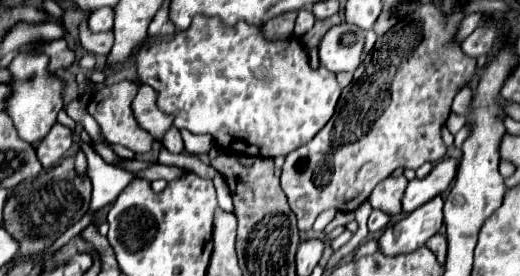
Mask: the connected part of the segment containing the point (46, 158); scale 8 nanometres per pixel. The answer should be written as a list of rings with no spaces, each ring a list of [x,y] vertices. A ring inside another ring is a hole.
[[[55,124],[47,134],[47,138],[37,144],[37,156],[43,168],[49,168],[51,164],[59,162],[69,150],[71,142],[73,142],[73,132],[63,124]]]

